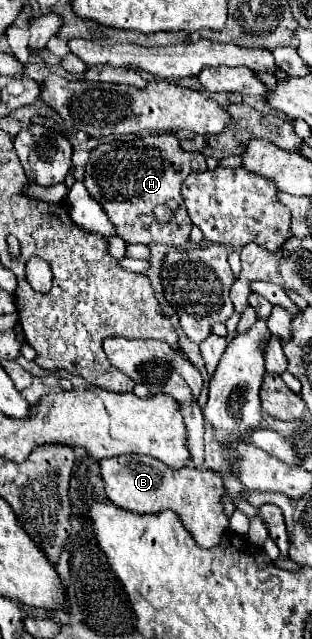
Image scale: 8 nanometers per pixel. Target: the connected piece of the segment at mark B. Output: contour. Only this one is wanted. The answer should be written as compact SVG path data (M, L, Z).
M119 455L101 459L99 473L105 481L107 499L113 505L141 515L171 509L179 515L183 527L193 535L199 547L209 549L219 545L221 537L229 529L229 517L223 509L223 499L227 497L227 491L219 473L197 467L171 469L149 455Z

